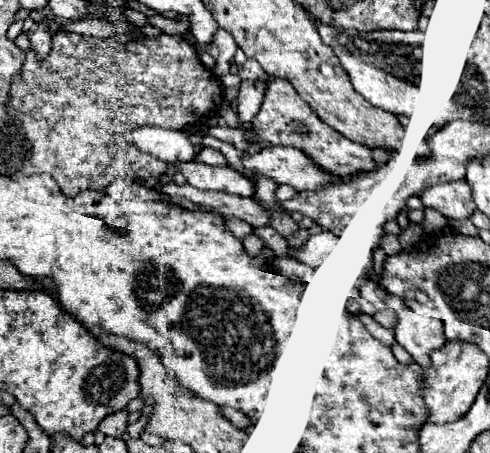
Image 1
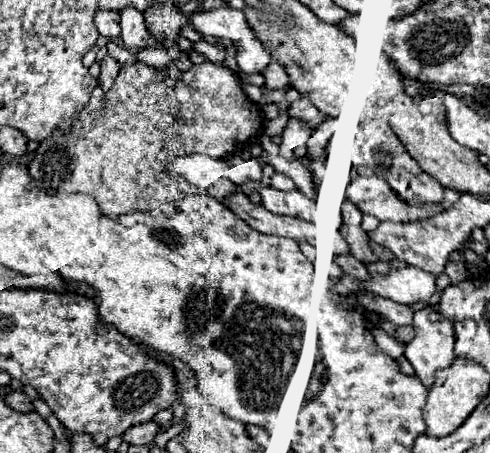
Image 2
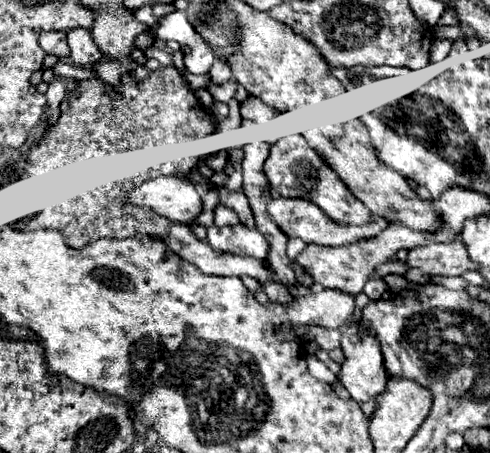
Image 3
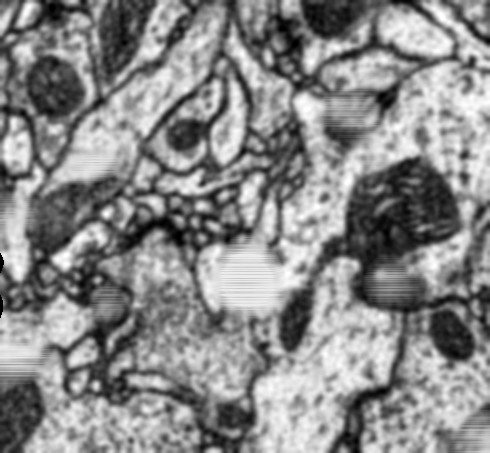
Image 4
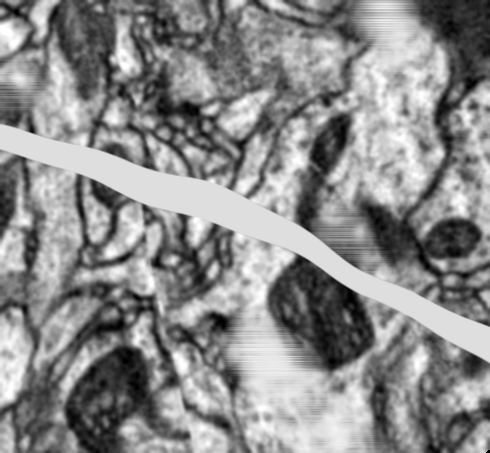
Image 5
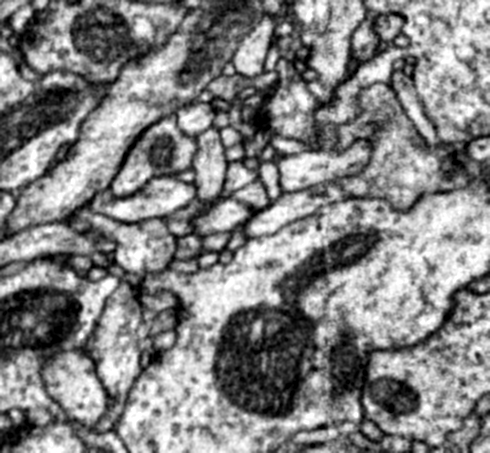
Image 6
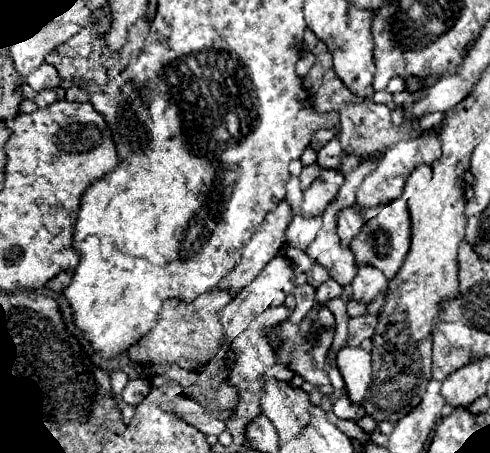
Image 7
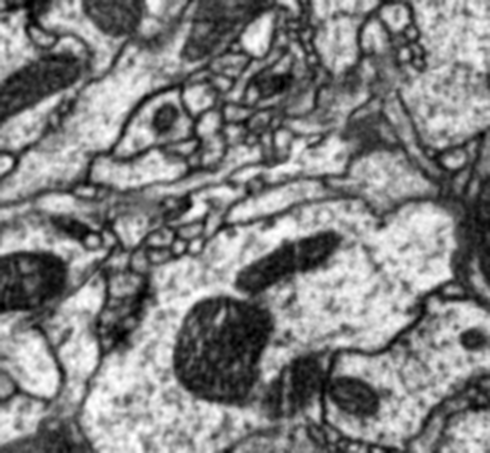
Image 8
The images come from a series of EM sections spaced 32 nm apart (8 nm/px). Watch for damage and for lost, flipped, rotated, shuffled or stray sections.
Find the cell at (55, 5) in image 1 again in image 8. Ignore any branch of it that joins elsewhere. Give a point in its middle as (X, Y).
(364, 127)

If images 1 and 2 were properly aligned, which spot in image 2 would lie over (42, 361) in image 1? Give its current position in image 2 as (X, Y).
(75, 364)

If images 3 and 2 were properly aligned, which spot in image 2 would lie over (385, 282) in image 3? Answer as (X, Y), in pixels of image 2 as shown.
(466, 262)

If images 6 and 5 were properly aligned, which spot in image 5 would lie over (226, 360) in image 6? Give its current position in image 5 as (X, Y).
(290, 335)

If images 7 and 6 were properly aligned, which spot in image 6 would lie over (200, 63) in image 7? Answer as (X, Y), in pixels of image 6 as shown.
(251, 395)

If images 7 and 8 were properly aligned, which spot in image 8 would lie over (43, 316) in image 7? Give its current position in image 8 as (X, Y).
(486, 272)

